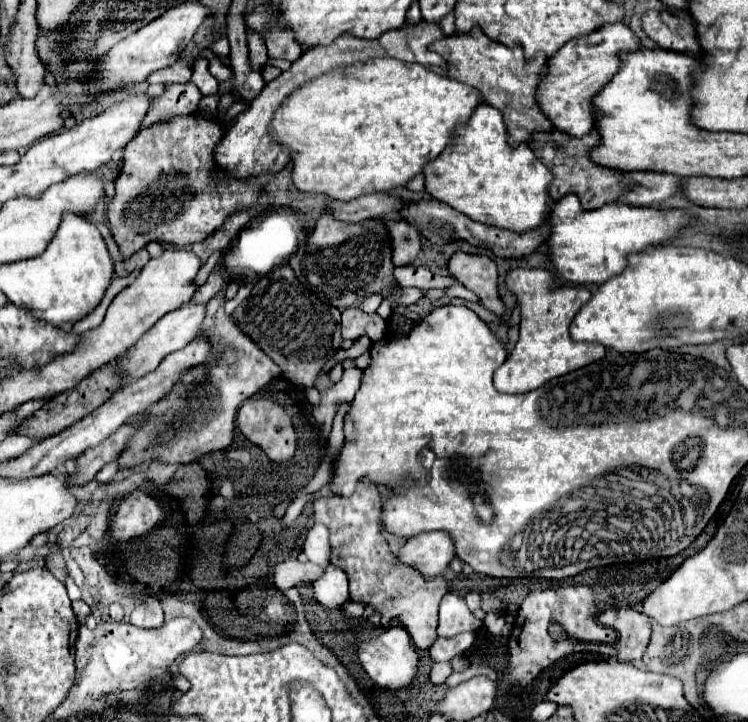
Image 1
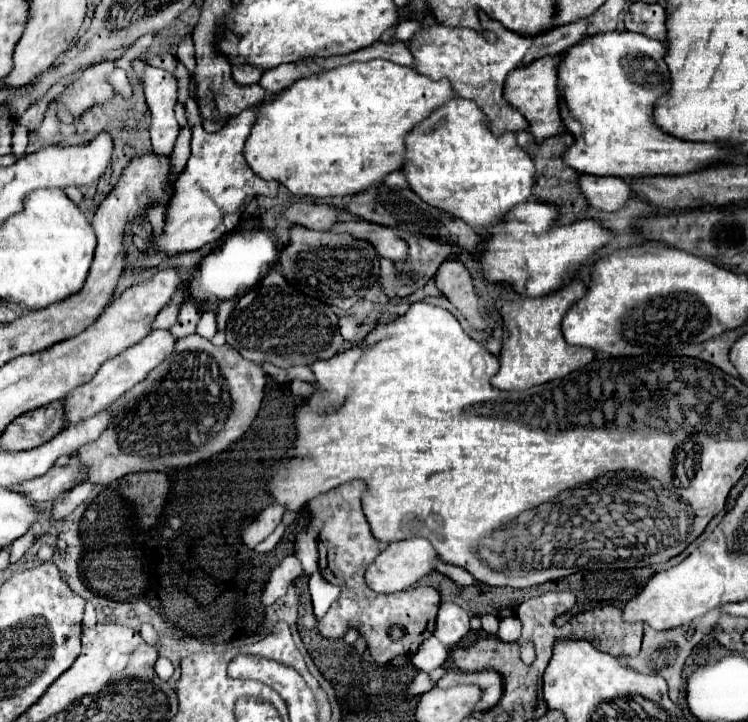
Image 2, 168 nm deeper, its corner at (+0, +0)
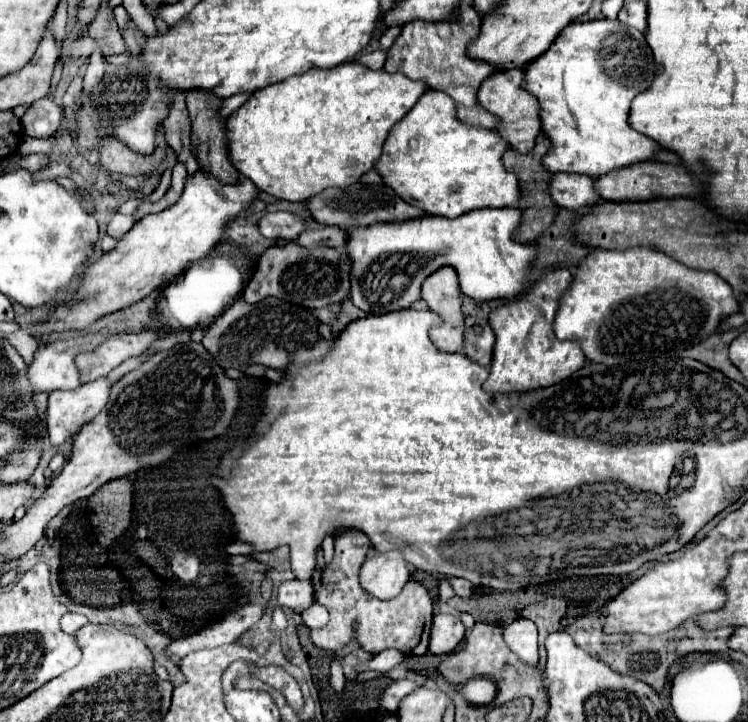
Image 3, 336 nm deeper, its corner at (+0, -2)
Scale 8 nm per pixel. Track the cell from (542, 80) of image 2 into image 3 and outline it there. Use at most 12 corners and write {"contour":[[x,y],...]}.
{"contour":[[523,70],[491,74],[479,104],[499,118],[501,138],[527,154],[539,104],[523,90]]}

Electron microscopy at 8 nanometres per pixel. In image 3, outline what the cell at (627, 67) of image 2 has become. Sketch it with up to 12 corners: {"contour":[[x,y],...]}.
{"contour":[[573,22],[525,66],[543,166],[597,178],[659,148],[629,124],[653,52]]}

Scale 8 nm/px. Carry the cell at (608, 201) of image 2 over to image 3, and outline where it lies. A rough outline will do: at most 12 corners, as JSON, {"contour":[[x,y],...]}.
{"contour":[[553,174],[561,208],[585,212],[599,200],[585,174]]}

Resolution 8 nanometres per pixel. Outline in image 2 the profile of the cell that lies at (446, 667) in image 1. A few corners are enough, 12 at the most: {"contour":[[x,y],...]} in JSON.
{"contour":[[419,672],[409,686],[409,696],[425,694],[435,684],[427,672]]}

